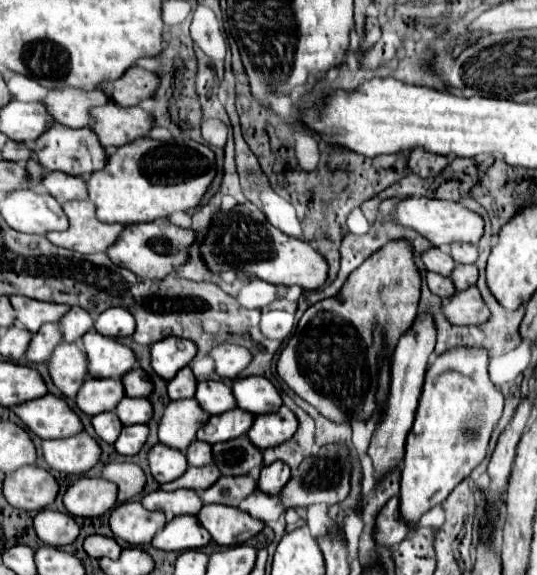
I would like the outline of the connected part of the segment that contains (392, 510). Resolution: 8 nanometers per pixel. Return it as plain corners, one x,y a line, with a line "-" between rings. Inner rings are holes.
391,497
387,505
381,509
381,513
377,515
375,541
393,547
399,545
409,535
409,531
411,527
399,515
399,497

